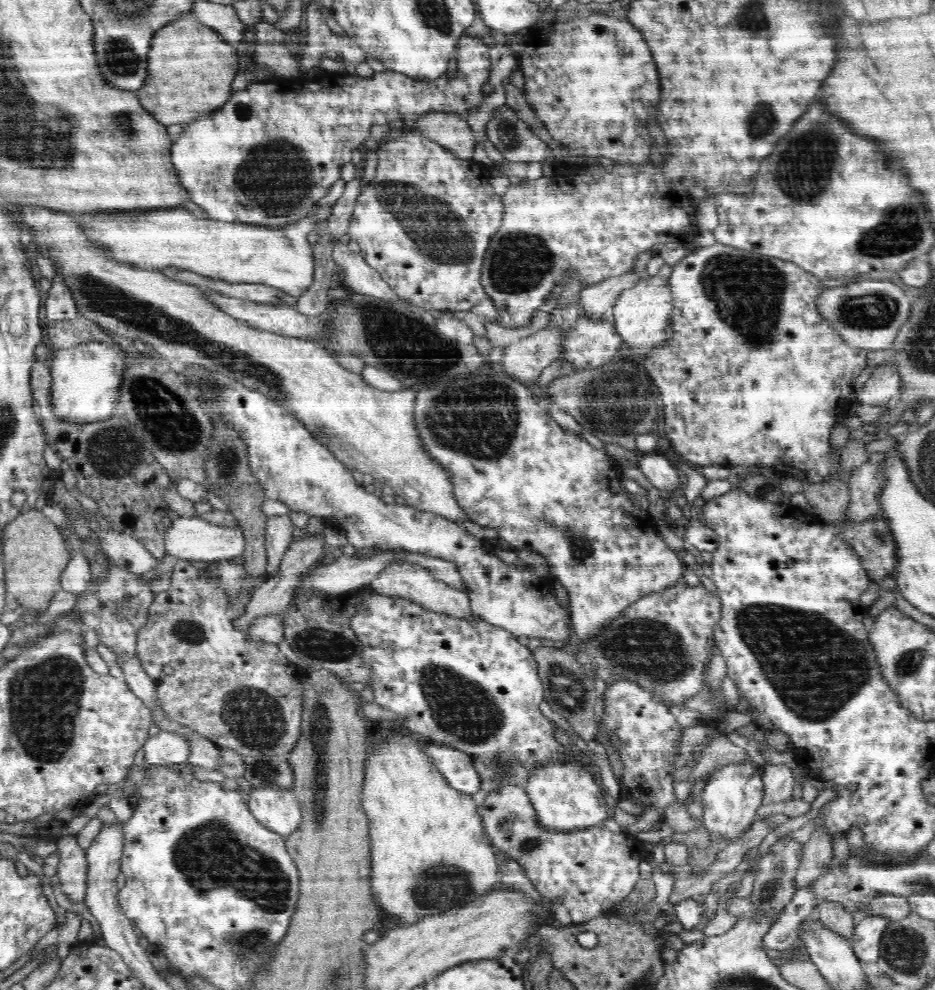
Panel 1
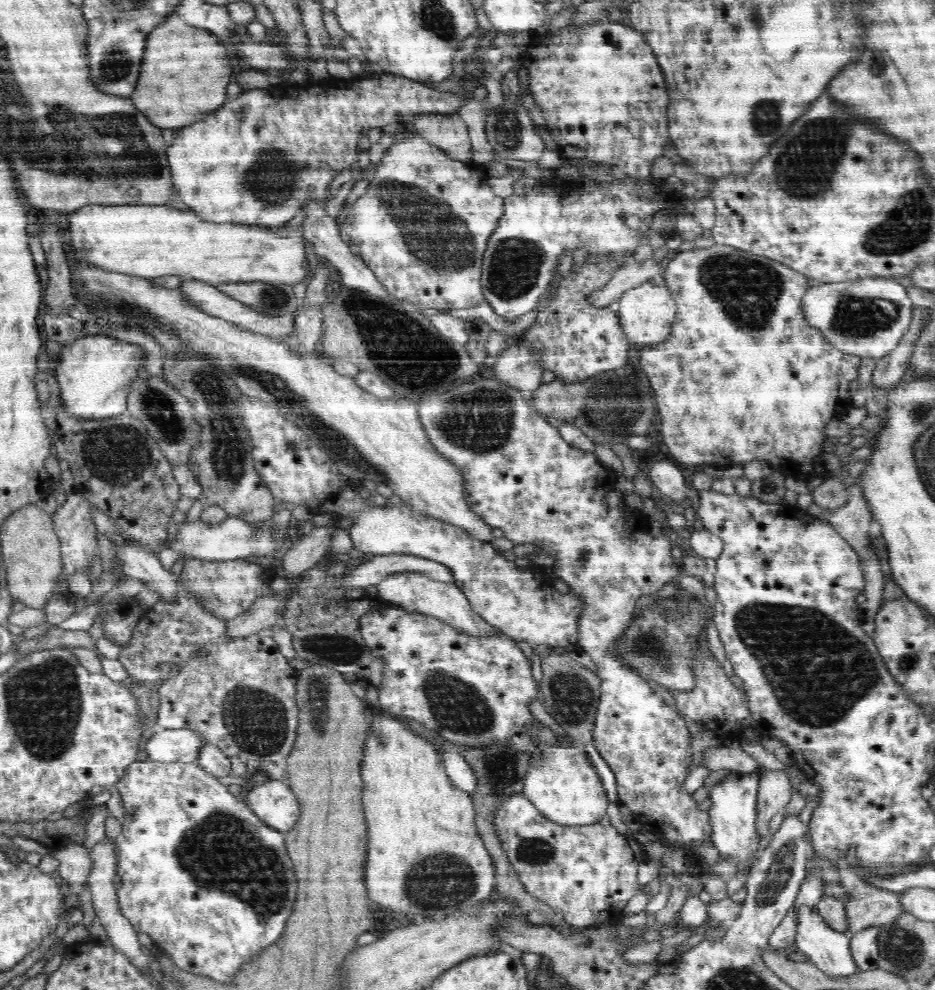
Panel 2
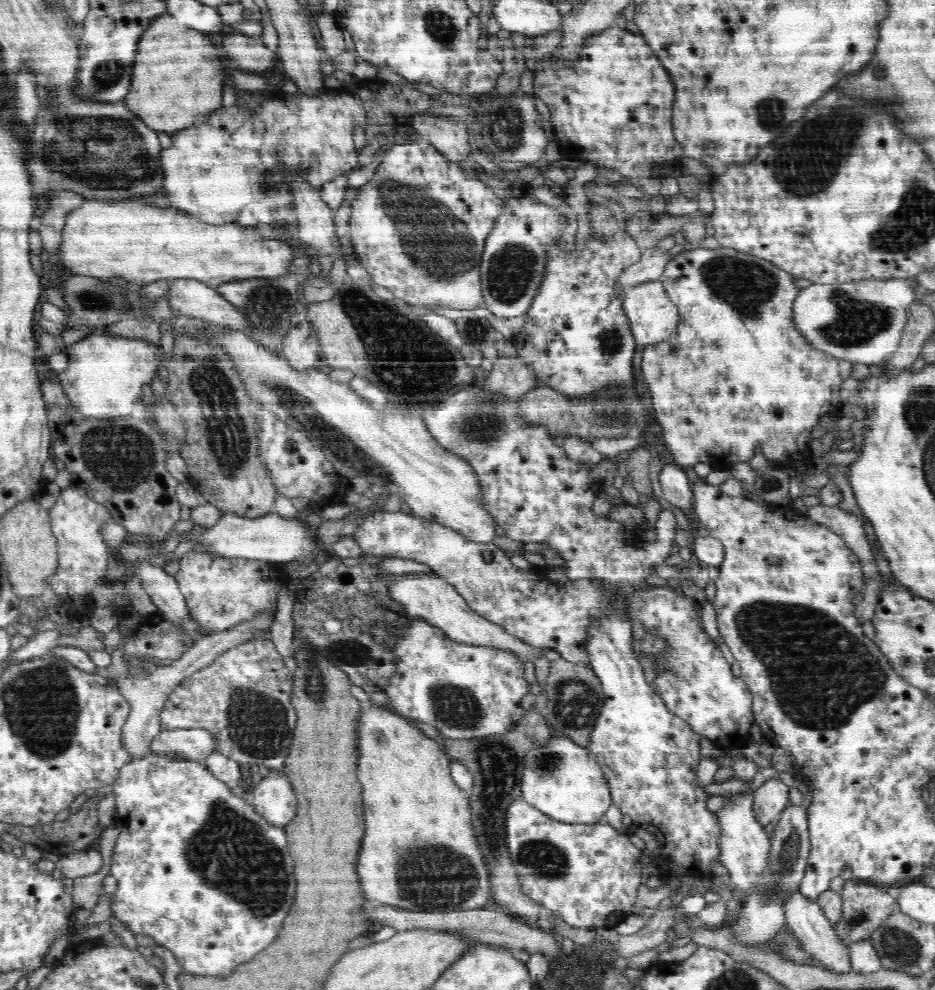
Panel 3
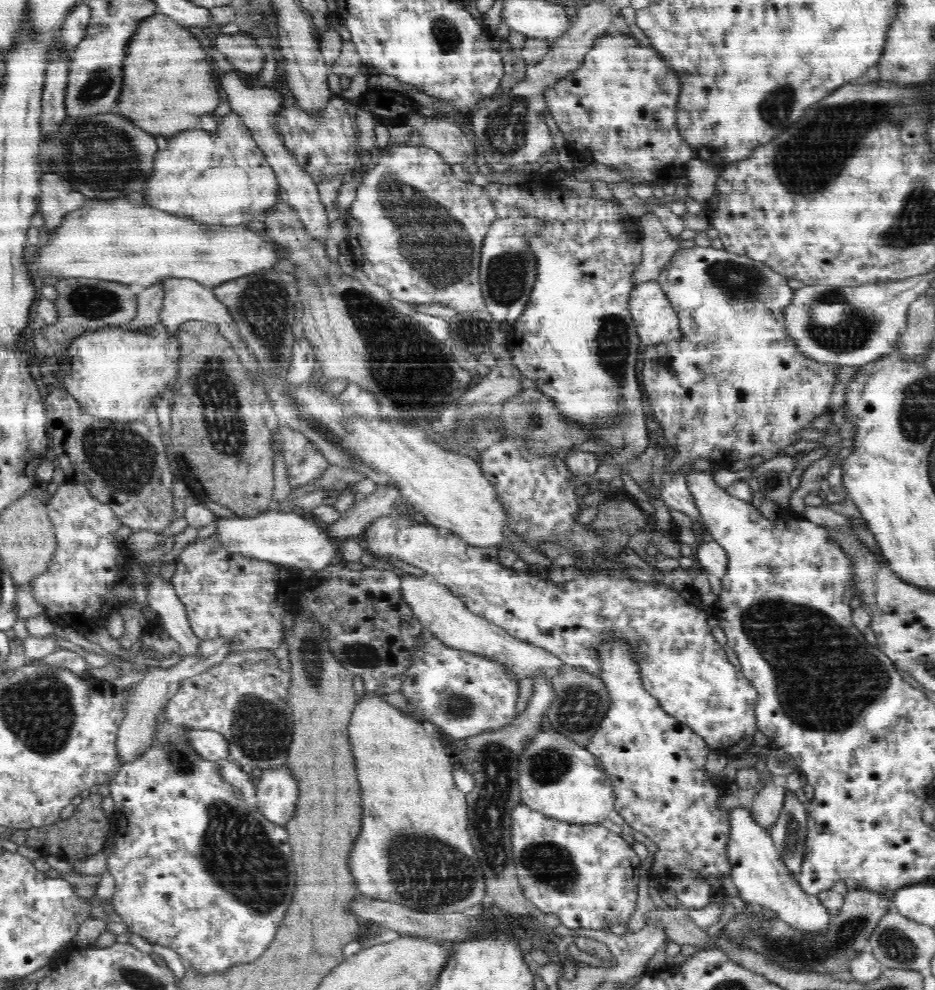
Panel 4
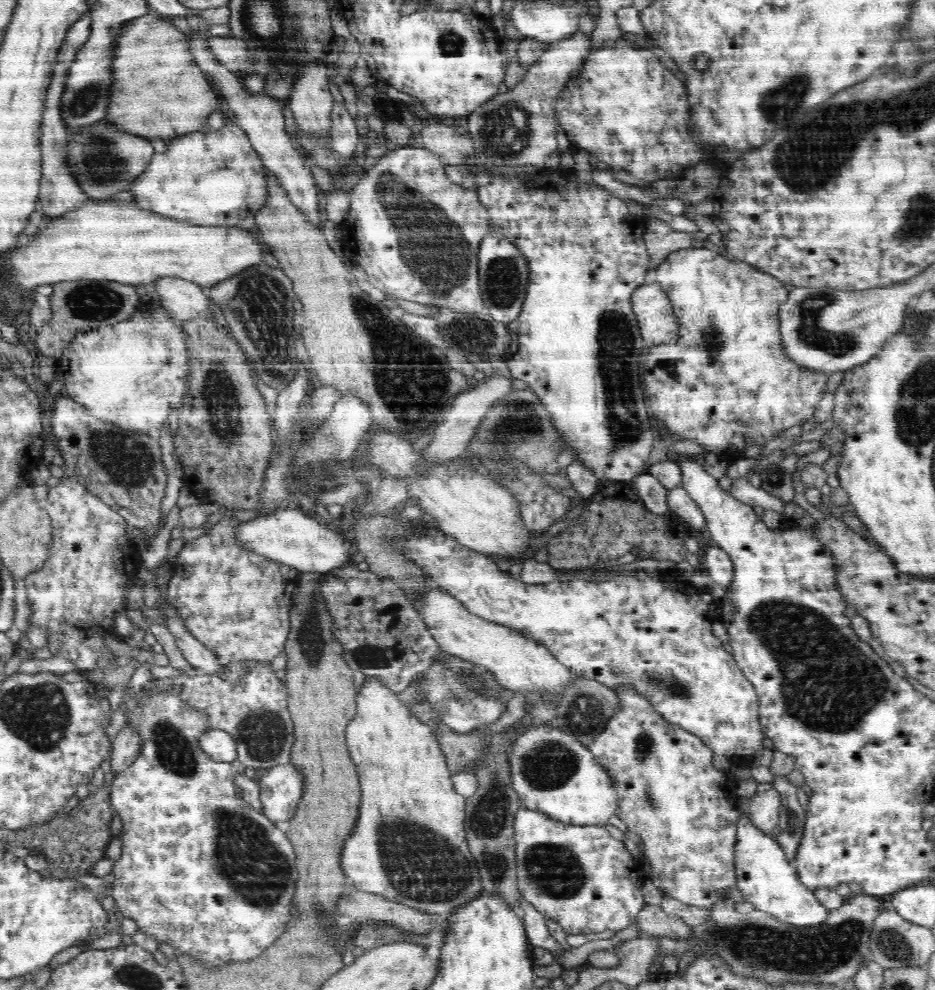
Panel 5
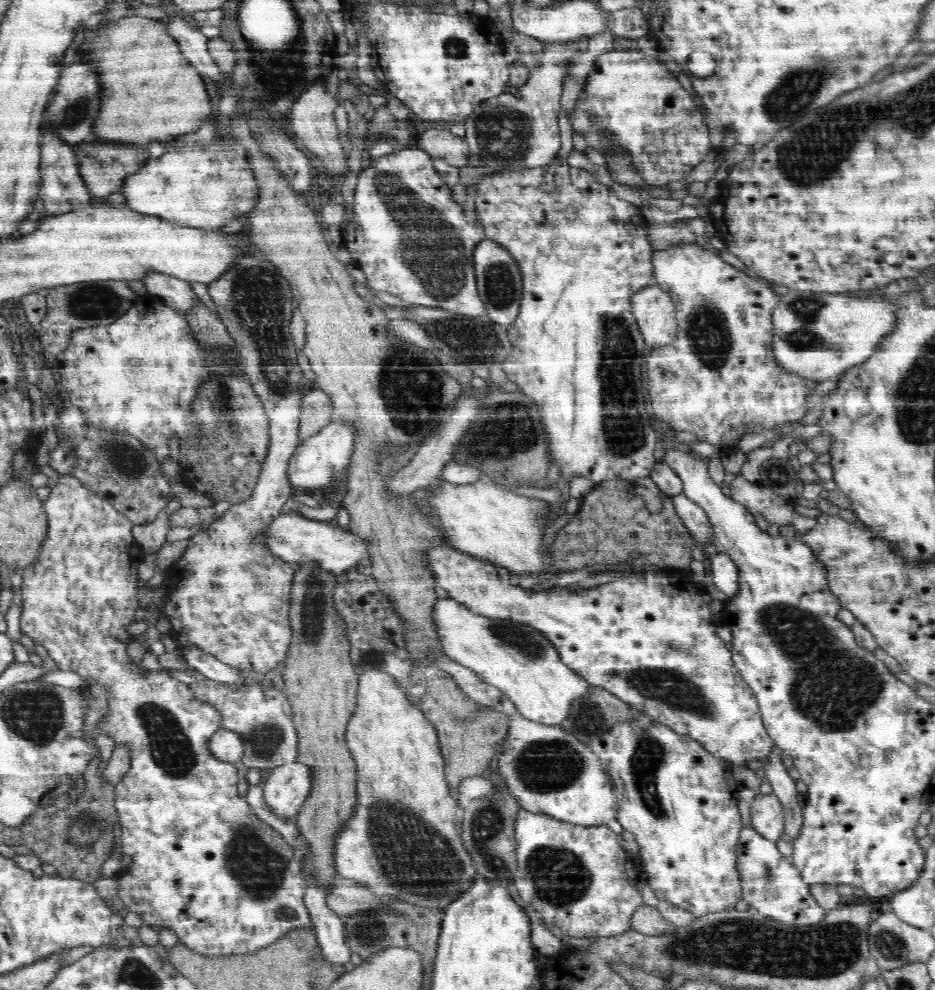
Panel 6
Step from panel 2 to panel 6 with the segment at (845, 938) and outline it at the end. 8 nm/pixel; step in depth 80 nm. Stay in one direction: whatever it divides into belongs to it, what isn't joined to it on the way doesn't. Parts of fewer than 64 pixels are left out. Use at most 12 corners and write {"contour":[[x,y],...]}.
{"contour":[[752,826],[740,832],[742,899],[803,927],[828,910],[790,857]]}

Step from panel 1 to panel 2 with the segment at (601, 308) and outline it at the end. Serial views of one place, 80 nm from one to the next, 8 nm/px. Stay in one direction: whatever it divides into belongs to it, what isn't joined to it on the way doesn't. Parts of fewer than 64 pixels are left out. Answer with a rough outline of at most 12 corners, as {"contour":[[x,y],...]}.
{"contour":[[654,257],[626,264],[602,290],[590,294],[596,307],[614,305],[623,292],[662,274]]}

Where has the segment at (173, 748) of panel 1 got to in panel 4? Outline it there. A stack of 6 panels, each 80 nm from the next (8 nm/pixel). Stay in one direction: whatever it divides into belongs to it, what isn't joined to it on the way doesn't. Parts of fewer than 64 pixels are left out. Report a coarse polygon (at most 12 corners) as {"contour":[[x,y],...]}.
{"contour":[[190,730],[186,736],[207,761],[230,760],[228,741],[213,730]]}

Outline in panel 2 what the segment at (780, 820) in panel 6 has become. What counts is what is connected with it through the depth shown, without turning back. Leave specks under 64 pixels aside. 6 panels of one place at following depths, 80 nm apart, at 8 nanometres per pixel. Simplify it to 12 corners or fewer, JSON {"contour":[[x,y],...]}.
{"contour":[[784,770],[759,777],[756,831],[768,834],[770,820],[790,803]]}

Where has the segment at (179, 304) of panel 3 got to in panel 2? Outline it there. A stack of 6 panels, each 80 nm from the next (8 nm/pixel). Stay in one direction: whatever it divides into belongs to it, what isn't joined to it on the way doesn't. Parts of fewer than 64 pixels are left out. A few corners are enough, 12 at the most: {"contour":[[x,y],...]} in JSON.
{"contour":[[204,281],[179,284],[185,300],[240,329],[280,340],[296,316],[256,312]]}

